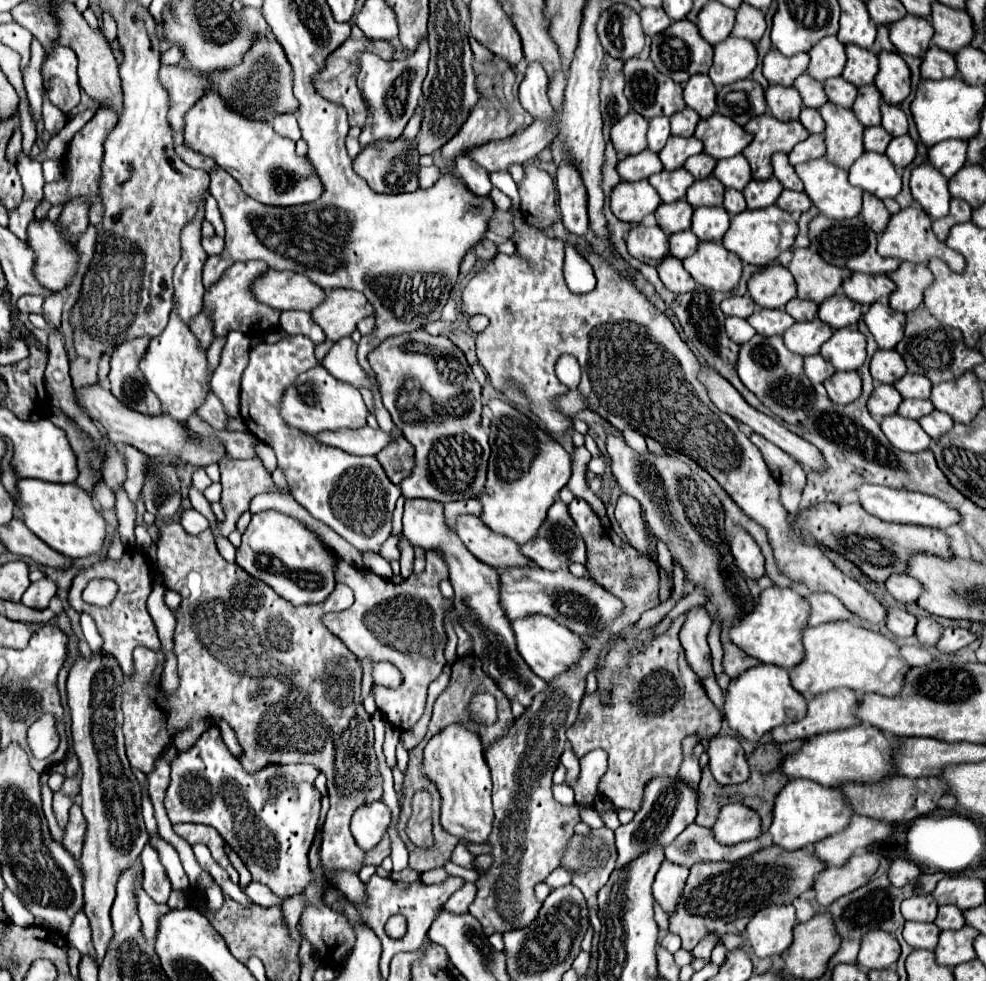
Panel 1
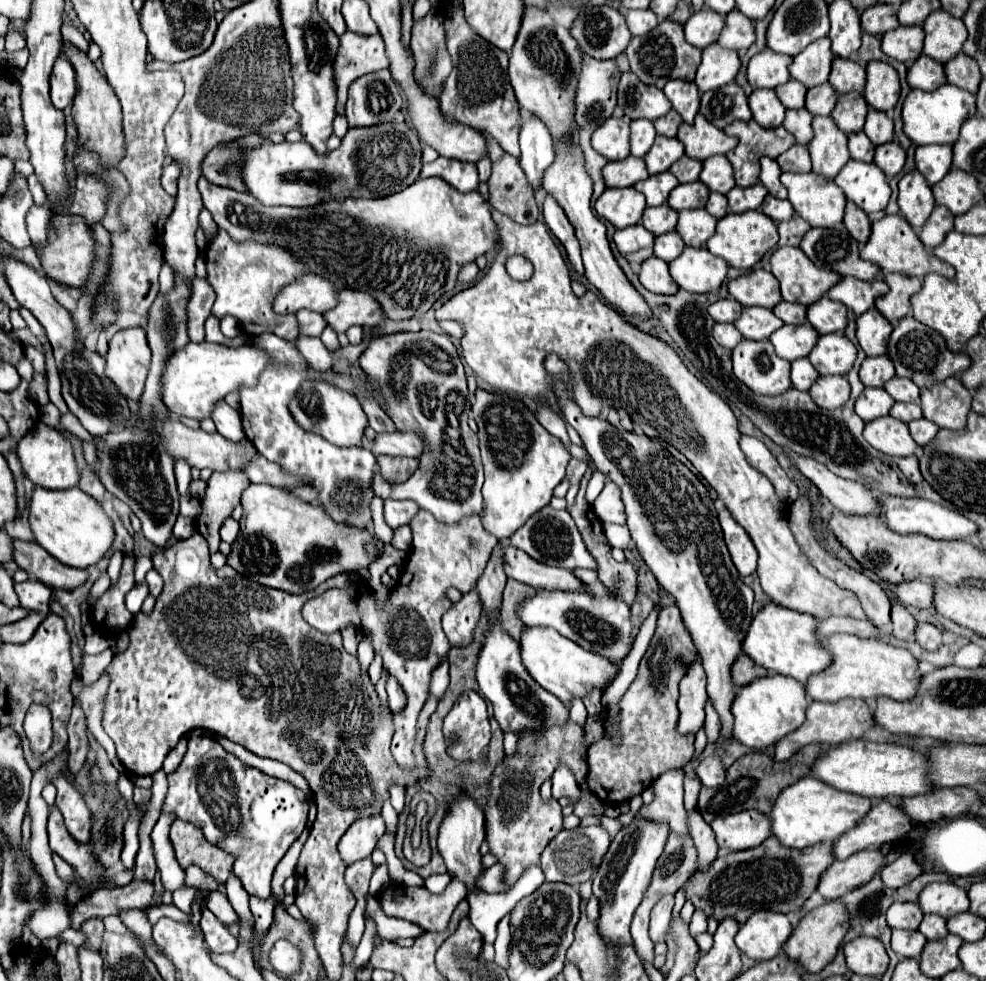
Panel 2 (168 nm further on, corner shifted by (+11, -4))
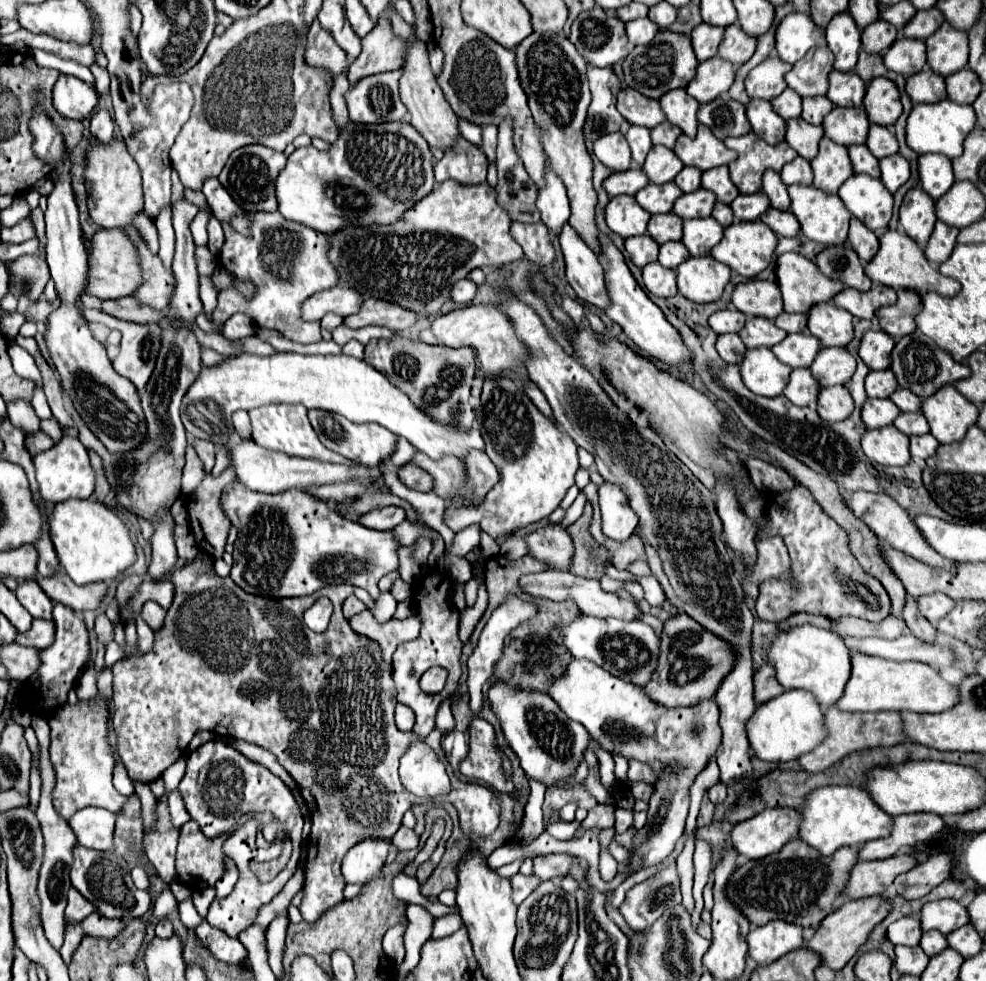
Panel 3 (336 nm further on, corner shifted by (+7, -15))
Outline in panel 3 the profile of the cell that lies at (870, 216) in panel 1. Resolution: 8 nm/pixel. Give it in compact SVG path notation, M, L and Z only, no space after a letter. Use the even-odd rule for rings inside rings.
M850 219L850 231L848 231L848 241L852 243L852 249L858 253L858 257L868 263L876 251L878 251L878 237L868 231L868 227L864 223L860 223L858 219Z

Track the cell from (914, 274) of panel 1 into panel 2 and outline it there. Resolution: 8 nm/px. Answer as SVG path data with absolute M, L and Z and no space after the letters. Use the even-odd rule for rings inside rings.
M886 274L884 280L890 284L890 292L876 300L876 308L886 320L896 324L910 314L910 296L920 292L922 280L906 274Z

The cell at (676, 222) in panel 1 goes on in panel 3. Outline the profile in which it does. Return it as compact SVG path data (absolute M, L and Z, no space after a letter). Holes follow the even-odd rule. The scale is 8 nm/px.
M674 213L652 215L648 221L648 235L658 245L664 245L666 241L680 241L682 239L682 219Z

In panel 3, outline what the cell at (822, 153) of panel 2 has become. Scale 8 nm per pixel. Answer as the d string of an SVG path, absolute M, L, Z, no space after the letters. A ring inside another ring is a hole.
M826 135L820 141L820 151L818 155L810 161L812 171L814 171L814 187L826 191L826 193L836 193L840 185L854 175L852 163L848 157L848 149L844 145L834 143Z

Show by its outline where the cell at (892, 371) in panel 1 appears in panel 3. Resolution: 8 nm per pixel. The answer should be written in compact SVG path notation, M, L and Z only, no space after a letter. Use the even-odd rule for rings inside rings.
M890 369L870 371L866 375L866 393L868 397L890 397L898 389L894 373Z

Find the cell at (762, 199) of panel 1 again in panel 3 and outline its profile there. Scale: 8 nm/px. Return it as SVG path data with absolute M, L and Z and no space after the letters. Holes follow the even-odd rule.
M760 191L760 193L752 193L752 195L738 195L732 203L730 203L734 217L740 221L756 221L768 207L768 197Z

